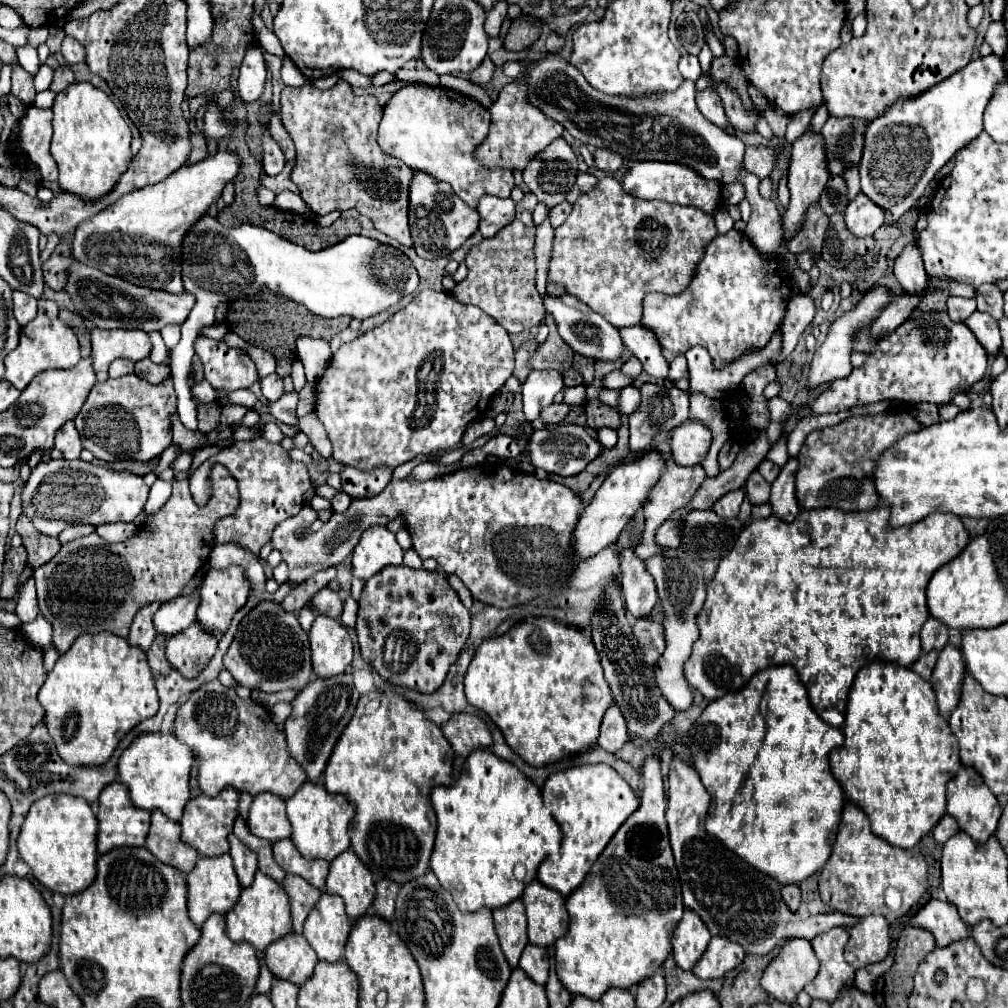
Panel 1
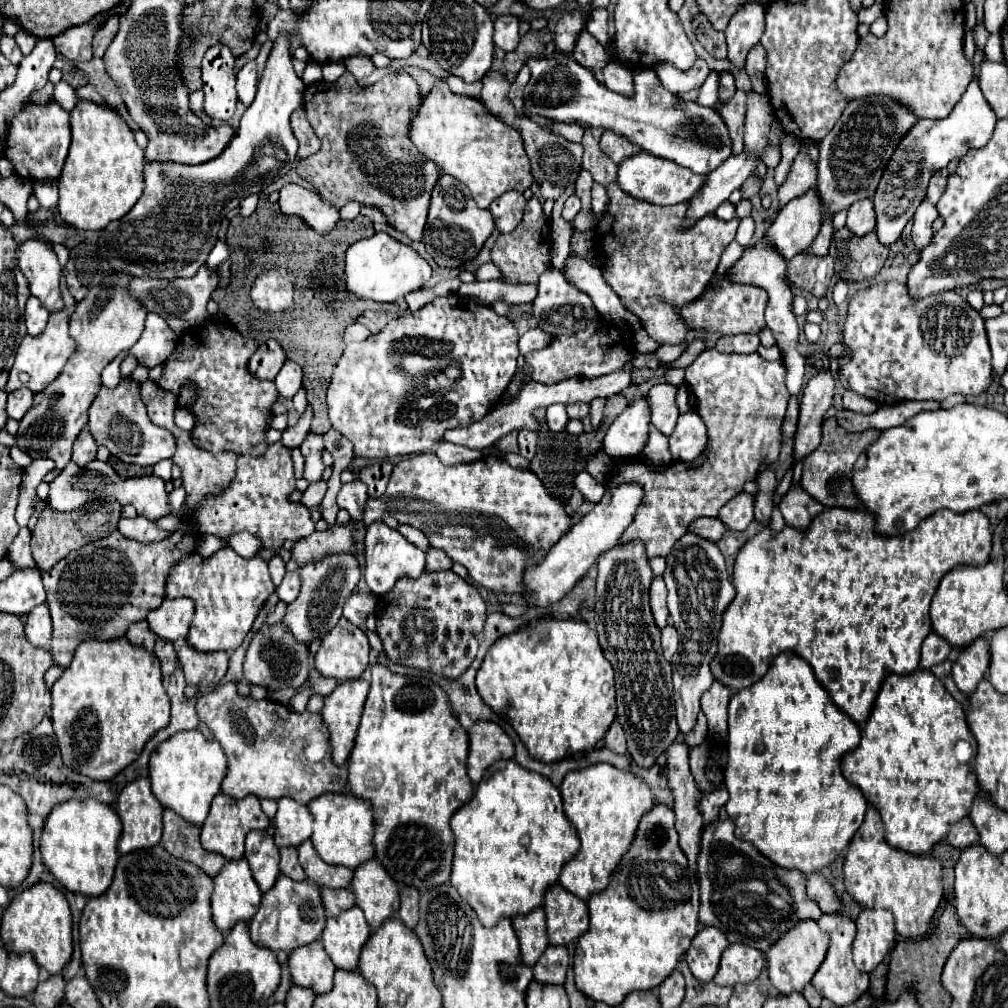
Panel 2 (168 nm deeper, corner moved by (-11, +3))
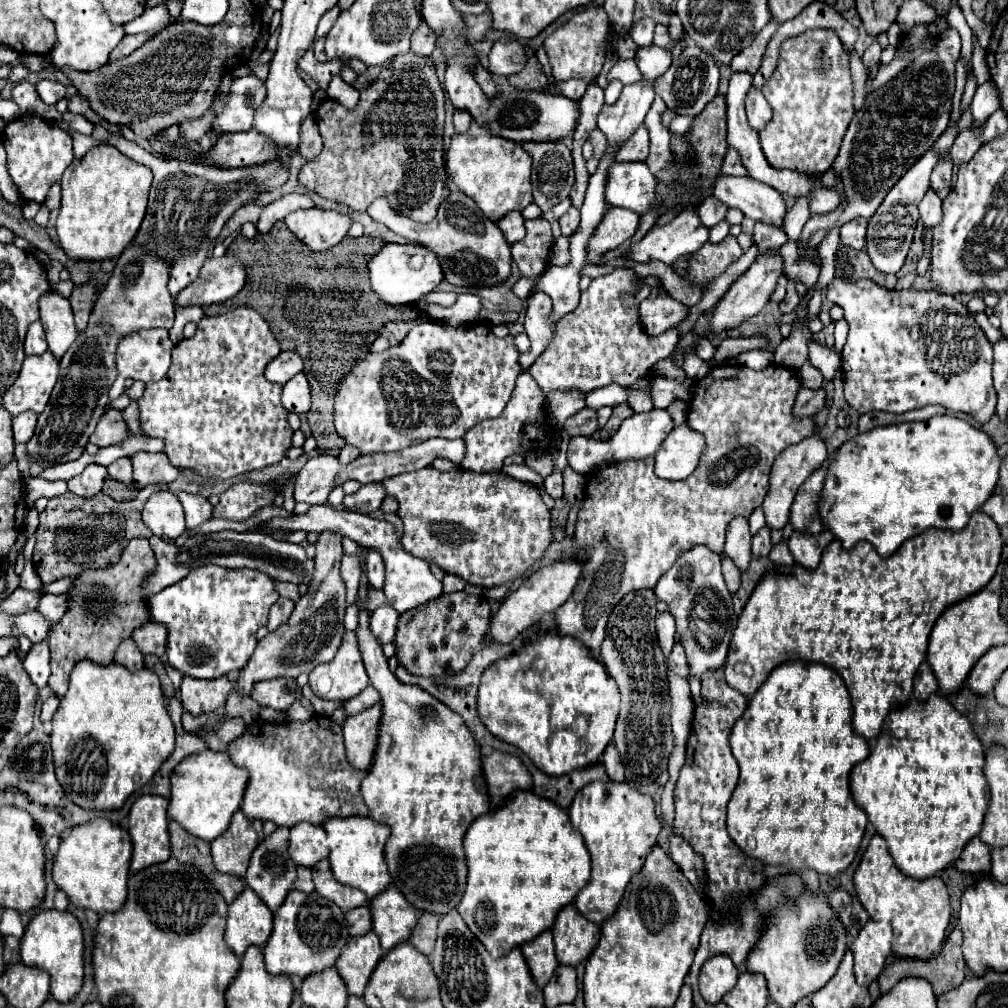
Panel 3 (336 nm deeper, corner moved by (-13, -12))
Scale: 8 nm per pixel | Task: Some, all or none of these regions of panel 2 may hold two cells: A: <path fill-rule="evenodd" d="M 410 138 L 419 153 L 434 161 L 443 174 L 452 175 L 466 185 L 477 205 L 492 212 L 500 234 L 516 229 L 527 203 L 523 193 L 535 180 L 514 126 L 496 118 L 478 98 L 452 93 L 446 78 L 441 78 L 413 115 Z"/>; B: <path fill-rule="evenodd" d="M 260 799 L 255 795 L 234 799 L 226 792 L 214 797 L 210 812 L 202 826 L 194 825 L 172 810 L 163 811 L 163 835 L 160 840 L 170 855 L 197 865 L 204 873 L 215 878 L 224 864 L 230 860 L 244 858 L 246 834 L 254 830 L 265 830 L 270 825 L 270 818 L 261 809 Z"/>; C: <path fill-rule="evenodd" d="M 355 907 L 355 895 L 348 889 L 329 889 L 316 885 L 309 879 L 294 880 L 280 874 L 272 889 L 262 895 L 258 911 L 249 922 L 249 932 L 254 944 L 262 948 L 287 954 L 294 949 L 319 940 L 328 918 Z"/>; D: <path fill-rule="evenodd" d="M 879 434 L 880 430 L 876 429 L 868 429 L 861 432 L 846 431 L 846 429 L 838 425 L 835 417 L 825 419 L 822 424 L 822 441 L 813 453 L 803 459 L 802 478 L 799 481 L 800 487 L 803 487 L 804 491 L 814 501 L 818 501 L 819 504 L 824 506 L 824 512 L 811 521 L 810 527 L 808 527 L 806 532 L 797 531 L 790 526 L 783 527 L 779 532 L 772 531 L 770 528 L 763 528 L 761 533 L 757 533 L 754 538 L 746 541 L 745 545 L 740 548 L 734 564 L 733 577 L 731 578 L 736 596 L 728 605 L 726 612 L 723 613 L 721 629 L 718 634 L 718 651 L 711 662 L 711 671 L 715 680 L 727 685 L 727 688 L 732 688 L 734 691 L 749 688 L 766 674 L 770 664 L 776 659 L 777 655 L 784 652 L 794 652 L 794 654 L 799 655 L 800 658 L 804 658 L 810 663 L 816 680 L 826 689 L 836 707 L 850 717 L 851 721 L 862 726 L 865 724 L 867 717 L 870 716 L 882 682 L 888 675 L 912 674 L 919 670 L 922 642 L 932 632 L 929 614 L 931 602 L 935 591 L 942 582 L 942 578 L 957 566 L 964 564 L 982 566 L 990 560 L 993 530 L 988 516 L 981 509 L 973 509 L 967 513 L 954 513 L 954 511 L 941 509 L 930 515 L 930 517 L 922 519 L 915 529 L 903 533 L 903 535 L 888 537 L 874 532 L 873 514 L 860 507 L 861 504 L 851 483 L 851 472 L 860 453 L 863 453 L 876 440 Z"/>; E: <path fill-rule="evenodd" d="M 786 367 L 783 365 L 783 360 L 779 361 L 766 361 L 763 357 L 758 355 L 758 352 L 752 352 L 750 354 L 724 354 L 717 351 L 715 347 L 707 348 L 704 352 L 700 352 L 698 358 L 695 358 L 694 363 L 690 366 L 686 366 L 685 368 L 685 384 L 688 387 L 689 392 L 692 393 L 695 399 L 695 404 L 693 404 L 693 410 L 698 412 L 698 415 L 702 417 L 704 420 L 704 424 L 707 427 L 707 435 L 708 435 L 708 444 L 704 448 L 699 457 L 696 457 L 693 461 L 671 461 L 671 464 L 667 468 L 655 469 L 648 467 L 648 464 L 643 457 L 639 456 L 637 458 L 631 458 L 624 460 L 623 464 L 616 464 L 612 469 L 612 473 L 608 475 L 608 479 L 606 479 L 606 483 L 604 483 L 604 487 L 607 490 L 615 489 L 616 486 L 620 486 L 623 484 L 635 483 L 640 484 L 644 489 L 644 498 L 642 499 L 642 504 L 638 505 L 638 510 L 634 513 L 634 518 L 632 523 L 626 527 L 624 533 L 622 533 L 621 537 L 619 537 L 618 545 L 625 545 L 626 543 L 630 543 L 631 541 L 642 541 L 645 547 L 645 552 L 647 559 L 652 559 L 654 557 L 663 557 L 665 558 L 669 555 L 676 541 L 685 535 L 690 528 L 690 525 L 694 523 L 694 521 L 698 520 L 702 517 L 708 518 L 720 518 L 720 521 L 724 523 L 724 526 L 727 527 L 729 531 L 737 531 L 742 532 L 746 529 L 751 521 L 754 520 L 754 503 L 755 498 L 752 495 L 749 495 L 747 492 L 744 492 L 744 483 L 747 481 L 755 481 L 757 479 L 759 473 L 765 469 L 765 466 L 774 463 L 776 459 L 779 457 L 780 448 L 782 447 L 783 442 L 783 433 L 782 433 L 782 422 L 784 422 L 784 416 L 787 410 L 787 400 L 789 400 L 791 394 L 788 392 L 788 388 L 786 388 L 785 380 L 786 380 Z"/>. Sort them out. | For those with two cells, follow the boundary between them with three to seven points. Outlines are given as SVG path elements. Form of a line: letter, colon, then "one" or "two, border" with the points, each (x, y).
A: two, border (522, 194), (517, 190), (507, 190), (488, 207), (489, 209)
B: two, border (200, 826), (200, 844), (207, 850), (221, 854), (227, 860)
C: two, border (320, 886), (320, 898), (329, 917)
D: two, border (859, 507), (844, 508), (838, 506), (825, 508)
E: two, border (743, 492), (741, 491), (728, 500), (718, 510), (718, 517)

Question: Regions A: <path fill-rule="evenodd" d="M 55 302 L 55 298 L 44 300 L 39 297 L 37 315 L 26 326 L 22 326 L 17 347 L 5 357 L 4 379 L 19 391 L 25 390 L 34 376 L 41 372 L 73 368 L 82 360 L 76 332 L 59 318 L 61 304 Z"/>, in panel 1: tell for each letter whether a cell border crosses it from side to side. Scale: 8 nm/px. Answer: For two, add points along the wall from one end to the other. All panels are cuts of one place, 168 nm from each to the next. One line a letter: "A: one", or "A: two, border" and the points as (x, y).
A: one

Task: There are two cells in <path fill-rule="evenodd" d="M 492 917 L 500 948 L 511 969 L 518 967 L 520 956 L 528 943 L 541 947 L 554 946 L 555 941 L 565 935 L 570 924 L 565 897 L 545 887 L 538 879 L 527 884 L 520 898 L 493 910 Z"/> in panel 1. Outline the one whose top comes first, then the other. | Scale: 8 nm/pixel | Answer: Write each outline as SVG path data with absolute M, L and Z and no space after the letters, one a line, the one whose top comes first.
M536 879L527 884L520 900L525 907L528 943L554 946L569 929L570 914L566 910L565 897Z
M516 898L513 902L493 910L492 917L500 948L511 969L517 968L520 956L528 944L527 919L522 900Z

